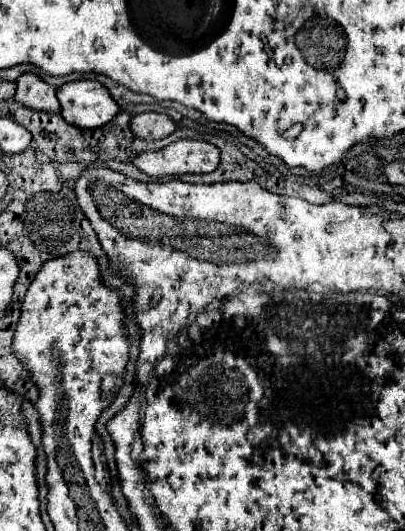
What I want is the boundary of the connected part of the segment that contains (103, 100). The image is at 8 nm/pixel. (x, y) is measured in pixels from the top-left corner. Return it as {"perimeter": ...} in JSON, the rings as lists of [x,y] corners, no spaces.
{"perimeter":[[[99,81],[65,83],[57,89],[57,97],[63,119],[79,129],[103,127],[119,113],[119,107],[107,87]]]}

